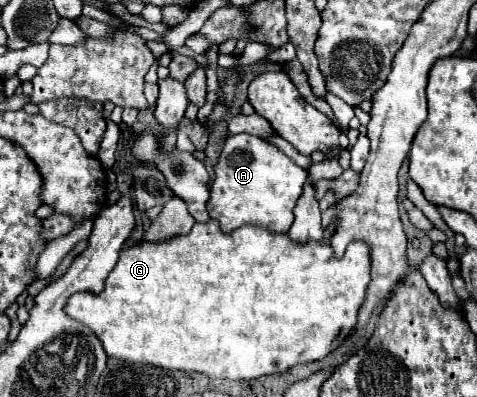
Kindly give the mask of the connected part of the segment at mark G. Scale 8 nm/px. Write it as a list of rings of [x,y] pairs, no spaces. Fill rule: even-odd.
[[[209,220],[205,224],[195,224],[189,234],[175,236],[165,242],[155,244],[135,244],[131,248],[121,250],[121,258],[113,272],[107,276],[105,290],[101,294],[73,294],[65,306],[65,312],[79,320],[81,324],[89,326],[99,340],[103,342],[103,348],[107,356],[121,358],[135,364],[153,364],[167,370],[185,370],[185,372],[201,372],[211,378],[229,378],[229,380],[253,380],[259,376],[269,374],[283,374],[291,370],[295,364],[309,364],[319,362],[333,350],[337,350],[343,340],[355,330],[357,326],[357,312],[363,306],[367,286],[371,282],[371,254],[367,242],[351,242],[343,254],[343,258],[335,258],[331,246],[321,242],[293,242],[287,234],[273,234],[261,226],[239,226],[235,232],[223,232],[217,220]]]

